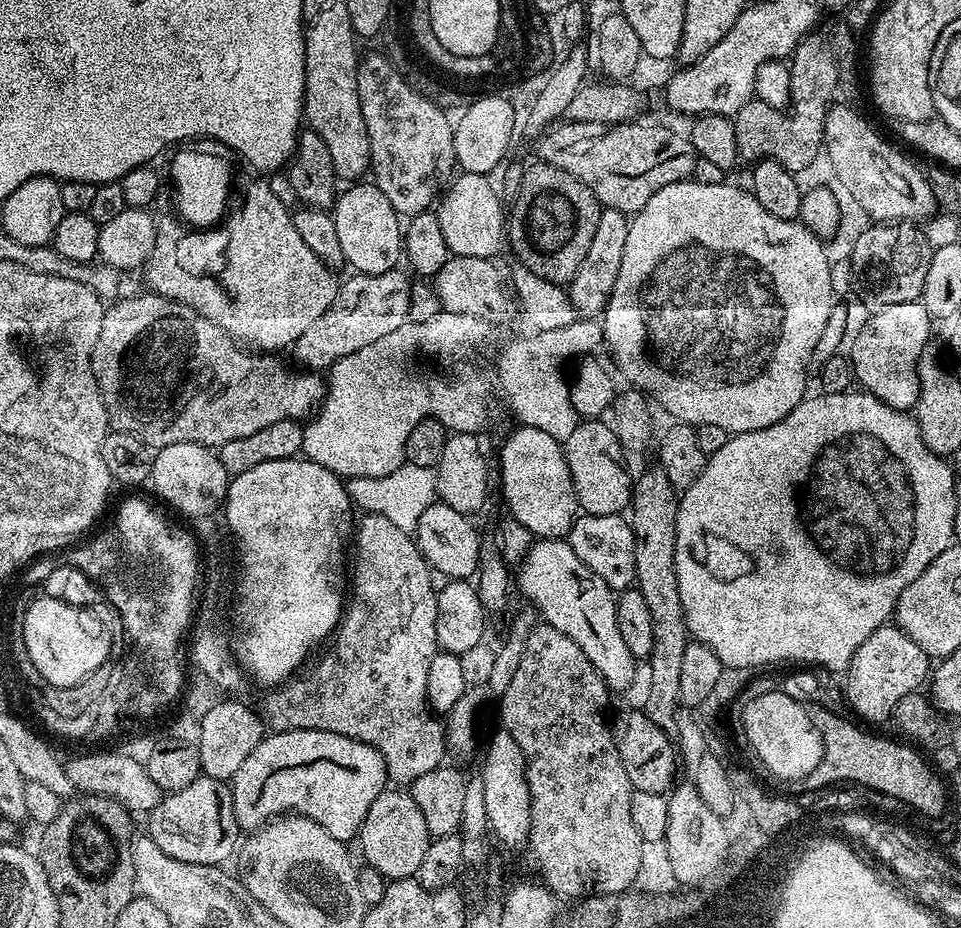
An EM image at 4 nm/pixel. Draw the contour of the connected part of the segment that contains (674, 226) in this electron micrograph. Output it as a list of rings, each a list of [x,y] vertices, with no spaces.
[[[691,179],[681,180],[678,184],[662,186],[640,212],[631,217],[626,234],[626,251],[622,253],[622,270],[618,270],[618,282],[614,282],[612,296],[604,307],[602,336],[608,340],[608,348],[620,367],[620,372],[629,380],[633,389],[647,394],[653,401],[657,400],[677,421],[693,426],[709,424],[722,426],[730,434],[762,430],[766,426],[774,426],[786,414],[793,412],[801,400],[805,399],[804,387],[808,384],[808,372],[812,363],[814,346],[818,346],[818,338],[822,338],[822,330],[826,327],[826,318],[834,303],[832,297],[832,268],[830,256],[822,243],[803,223],[796,220],[774,218],[756,201],[751,191],[735,188],[731,182],[706,186]]]

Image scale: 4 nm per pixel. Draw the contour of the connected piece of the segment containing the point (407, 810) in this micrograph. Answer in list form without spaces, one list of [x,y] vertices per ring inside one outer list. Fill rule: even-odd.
[[[385,790],[374,798],[370,810],[366,810],[366,818],[358,833],[358,845],[364,851],[367,867],[378,870],[385,881],[406,880],[415,877],[422,866],[422,857],[428,849],[429,835],[426,830],[426,818],[422,818],[422,810],[418,810],[418,802],[414,802],[411,791],[391,792]]]

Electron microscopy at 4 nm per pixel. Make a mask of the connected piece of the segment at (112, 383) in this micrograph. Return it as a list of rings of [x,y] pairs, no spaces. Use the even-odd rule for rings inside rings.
[[[129,294],[105,307],[102,331],[98,333],[98,346],[94,346],[94,354],[92,355],[92,369],[96,375],[96,385],[102,394],[104,405],[108,411],[108,423],[115,431],[129,432],[132,436],[137,436],[152,450],[174,446],[178,442],[204,444],[207,448],[216,450],[219,449],[221,444],[234,442],[234,438],[246,438],[246,434],[254,434],[254,430],[262,430],[262,426],[271,426],[273,422],[282,422],[286,419],[307,421],[319,409],[324,399],[326,384],[321,377],[320,380],[316,377],[319,375],[315,371],[295,370],[296,372],[287,372],[276,361],[275,355],[257,354],[255,351],[241,346],[232,339],[230,334],[226,334],[214,322],[210,322],[205,316],[195,312],[193,308],[187,308],[185,304],[175,304],[174,301],[167,300],[165,296],[136,295]]]

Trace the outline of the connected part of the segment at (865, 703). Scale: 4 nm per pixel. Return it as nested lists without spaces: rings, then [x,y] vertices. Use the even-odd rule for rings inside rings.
[[[886,623],[874,630],[874,634],[870,634],[870,638],[858,646],[858,650],[854,650],[843,677],[842,691],[849,709],[857,712],[861,721],[884,720],[895,713],[898,701],[906,698],[906,694],[923,689],[929,676],[930,658],[921,650],[918,642],[911,640],[902,629]]]

